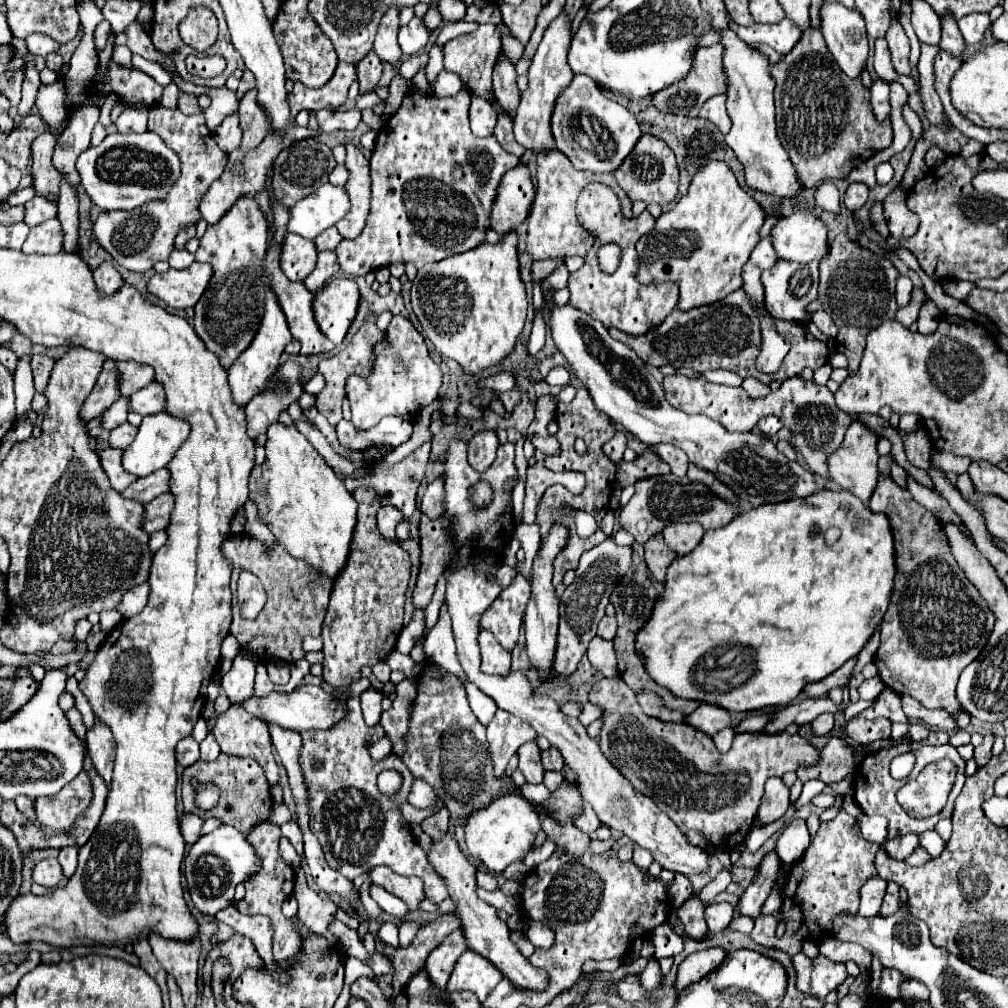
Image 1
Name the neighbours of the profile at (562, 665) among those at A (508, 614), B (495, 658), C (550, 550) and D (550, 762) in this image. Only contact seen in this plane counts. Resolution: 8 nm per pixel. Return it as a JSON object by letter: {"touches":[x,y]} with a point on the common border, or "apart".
{"A":"apart","B":"apart","C":{"touches":[556,639]},"D":"apart"}

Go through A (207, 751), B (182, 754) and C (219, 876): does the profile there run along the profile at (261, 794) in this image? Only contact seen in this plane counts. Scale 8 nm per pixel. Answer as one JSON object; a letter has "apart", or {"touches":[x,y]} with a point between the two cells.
{"A":{"touches":[209,761]},"B":{"touches":[192,764]},"C":{"touches":[235,828]}}

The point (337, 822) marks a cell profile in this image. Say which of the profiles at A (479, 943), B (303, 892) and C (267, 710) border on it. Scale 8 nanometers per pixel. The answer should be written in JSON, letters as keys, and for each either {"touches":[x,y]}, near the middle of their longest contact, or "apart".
{"A":{"touches":[437,873]},"B":"apart","C":{"touches":[331,727]}}

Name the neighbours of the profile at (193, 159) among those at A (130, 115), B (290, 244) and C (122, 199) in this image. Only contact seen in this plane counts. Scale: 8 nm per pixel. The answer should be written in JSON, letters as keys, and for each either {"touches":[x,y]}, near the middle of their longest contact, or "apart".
{"A":{"touches":[147,119]},"B":"apart","C":{"touches":[169,189]}}

